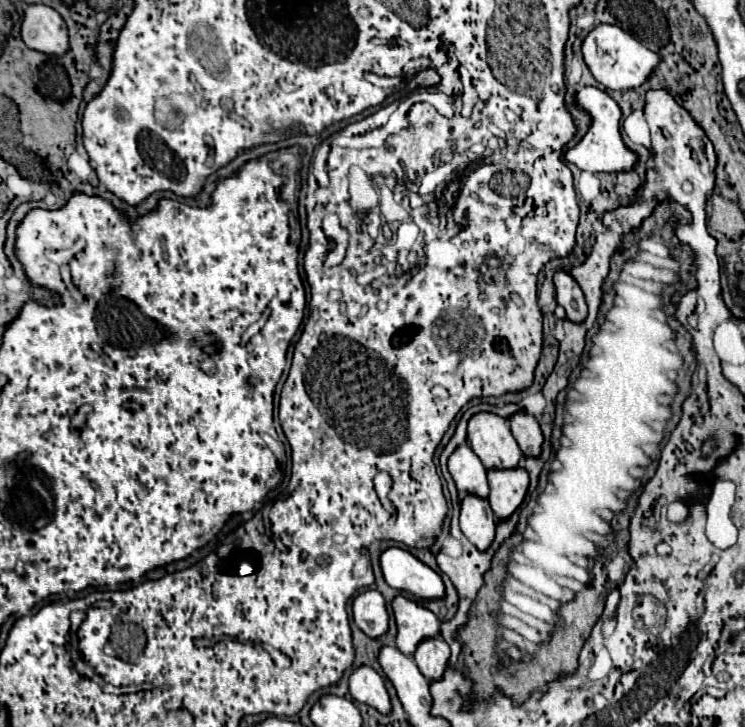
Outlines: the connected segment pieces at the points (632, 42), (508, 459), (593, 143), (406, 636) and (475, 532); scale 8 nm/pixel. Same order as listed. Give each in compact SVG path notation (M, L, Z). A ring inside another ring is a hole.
M599 24L589 36L583 40L583 56L593 72L595 80L601 82L609 90L629 90L629 88L639 88L649 80L661 58L645 48L639 40L629 36L625 30L613 26L613 24Z
M487 412L469 420L469 444L487 470L511 470L523 458L507 420Z
M585 86L577 92L577 102L579 102L579 106L583 106L593 116L593 124L591 124L587 136L575 148L565 152L565 158L569 162L573 162L577 168L589 170L589 172L619 174L619 172L633 170L639 162L639 156L635 150L627 148L623 138L621 138L621 132L619 132L621 108L619 108L619 104L607 92L603 92L599 88L591 88L591 86Z
M397 596L393 600L393 612L399 628L397 648L405 656L413 656L421 640L429 640L429 636L439 634L439 620L435 618L435 614L413 600Z
M465 496L461 504L461 530L471 540L471 544L485 552L495 538L497 518L487 500L477 496Z

